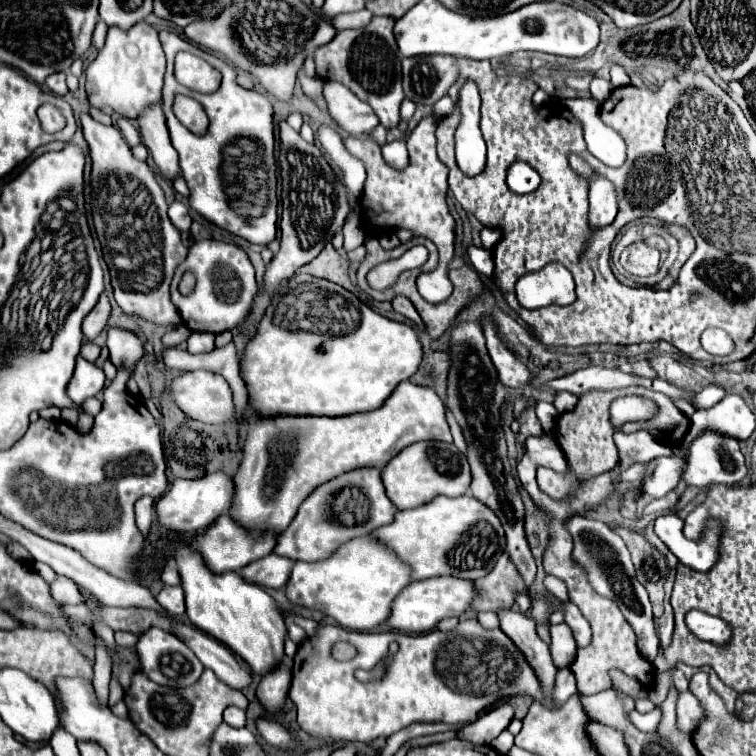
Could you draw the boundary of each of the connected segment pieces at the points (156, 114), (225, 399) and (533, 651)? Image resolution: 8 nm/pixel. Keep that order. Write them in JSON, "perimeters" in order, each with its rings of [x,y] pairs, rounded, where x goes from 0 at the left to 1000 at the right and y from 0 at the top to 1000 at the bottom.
{"perimeters":[[[[209,135],[204,138],[204,143],[196,143],[190,153],[183,156],[183,164],[188,188],[198,198],[206,220],[225,241],[230,241],[235,233],[241,233],[241,225],[235,217],[235,201],[230,201],[230,193],[222,183],[220,159],[214,153],[214,138]]],[[[257,489],[257,492],[243,492],[228,505],[228,526],[235,537],[241,537],[241,545],[246,550],[272,558],[272,561],[304,561],[310,556],[310,532],[307,532],[307,516],[302,505],[275,489]]],[[[659,810],[661,833],[690,860],[696,876],[705,884],[720,914],[731,911],[737,884],[725,852],[720,852],[709,839],[709,823],[688,810]]]]}

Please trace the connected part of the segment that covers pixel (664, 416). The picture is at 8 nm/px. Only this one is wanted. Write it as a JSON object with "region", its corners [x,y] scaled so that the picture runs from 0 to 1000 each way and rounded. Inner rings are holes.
{"region":[[[854,513],[854,519],[844,519],[844,524],[860,526],[870,537],[868,550],[862,550],[860,556],[852,556],[852,558],[831,558],[831,561],[820,563],[820,569],[823,571],[857,569],[862,577],[878,579],[878,585],[884,590],[897,590],[897,582],[902,582],[902,577],[907,574],[910,553],[889,534],[886,526],[881,526],[873,519],[865,519],[865,516]]]}

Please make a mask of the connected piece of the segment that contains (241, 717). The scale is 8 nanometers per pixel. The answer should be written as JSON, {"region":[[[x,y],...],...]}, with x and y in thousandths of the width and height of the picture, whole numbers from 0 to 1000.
{"region":[[[302,934],[296,939],[296,955],[310,960],[310,963],[320,963],[325,958],[325,944],[320,937],[312,937],[312,934]]]}

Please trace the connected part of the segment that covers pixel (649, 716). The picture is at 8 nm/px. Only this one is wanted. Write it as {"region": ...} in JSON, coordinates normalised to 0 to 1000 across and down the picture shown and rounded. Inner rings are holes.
{"region":[[[870,935],[854,944],[848,944],[840,938],[832,943],[832,952],[851,968],[866,968],[874,948],[876,943]]]}

